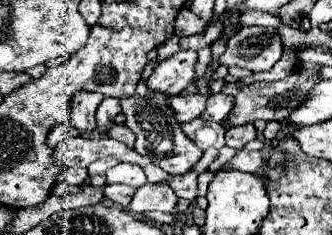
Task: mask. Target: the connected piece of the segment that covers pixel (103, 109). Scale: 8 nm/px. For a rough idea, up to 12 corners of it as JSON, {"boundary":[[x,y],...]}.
{"boundary":[[103,98],[97,126],[103,130],[121,112],[117,98]]}

